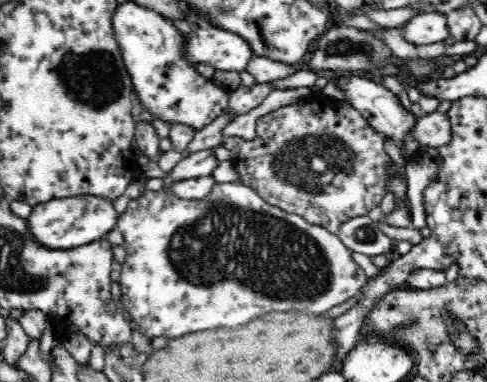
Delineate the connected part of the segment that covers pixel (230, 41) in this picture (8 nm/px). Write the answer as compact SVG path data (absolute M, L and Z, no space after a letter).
M198 26L188 34L186 57L195 65L205 62L216 70L246 70L254 52L238 34L215 26Z

